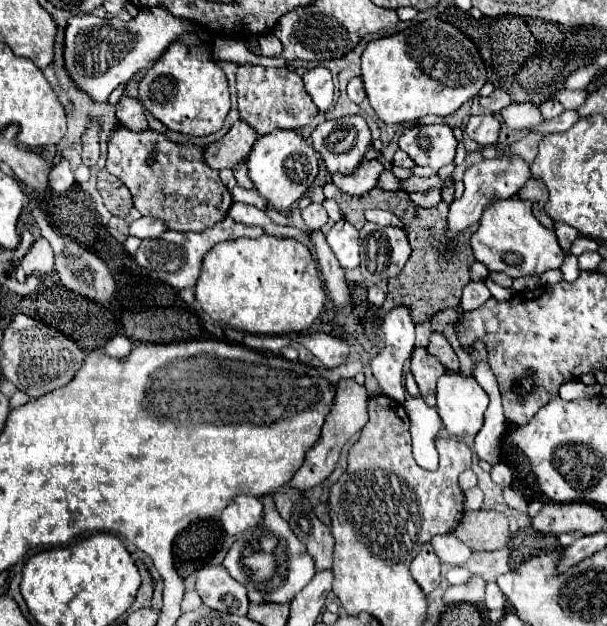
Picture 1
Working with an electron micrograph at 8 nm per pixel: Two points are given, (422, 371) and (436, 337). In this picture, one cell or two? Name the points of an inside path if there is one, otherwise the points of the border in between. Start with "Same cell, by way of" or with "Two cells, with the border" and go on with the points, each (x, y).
Two cells, with the border (426, 348), (429, 354), (435, 356), (435, 358), (439, 360), (441, 364), (443, 364), (443, 366), (446, 368), (446, 371)

